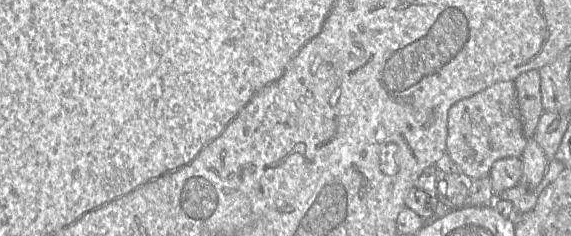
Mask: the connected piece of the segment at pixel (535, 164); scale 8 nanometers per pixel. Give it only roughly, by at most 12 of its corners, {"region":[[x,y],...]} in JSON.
{"region":[[533,137],[521,159],[519,184],[534,190],[549,160]]}

